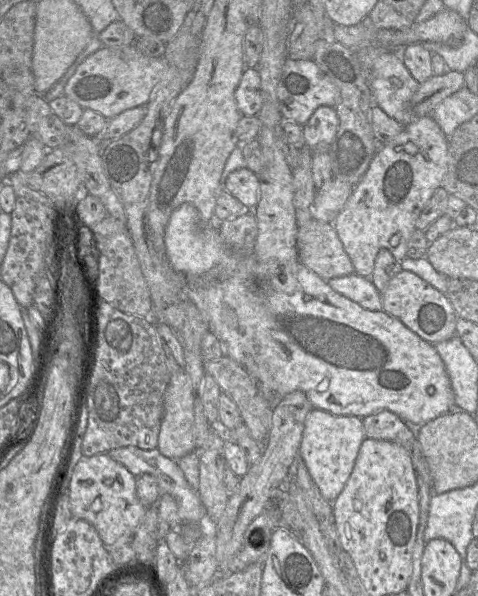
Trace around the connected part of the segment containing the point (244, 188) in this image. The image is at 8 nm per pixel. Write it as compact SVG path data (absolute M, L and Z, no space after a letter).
M247 167L235 170L228 175L225 189L242 203L246 210L254 212L259 199L258 175Z

